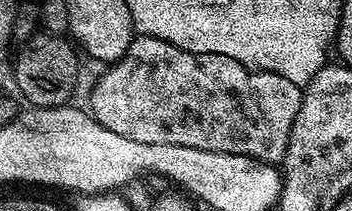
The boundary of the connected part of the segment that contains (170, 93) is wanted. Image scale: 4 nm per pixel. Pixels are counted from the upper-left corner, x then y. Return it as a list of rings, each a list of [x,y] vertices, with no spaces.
[[[144,36],[134,37],[123,57],[106,70],[109,71],[90,92],[87,106],[103,128],[111,128],[111,132],[119,132],[127,140],[139,140],[139,144],[183,144],[183,148],[203,148],[207,152],[235,152],[274,164],[285,159],[303,90],[291,84],[291,80],[283,80],[283,76],[266,70],[250,72],[231,56],[192,54],[167,44],[167,40]]]

